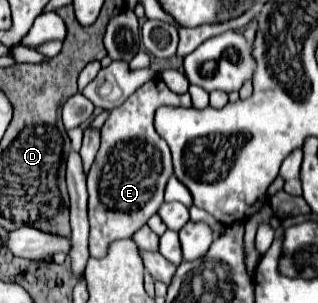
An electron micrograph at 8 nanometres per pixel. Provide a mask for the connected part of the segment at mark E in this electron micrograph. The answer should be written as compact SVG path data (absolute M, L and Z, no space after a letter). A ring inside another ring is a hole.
M153 79L137 89L123 105L111 109L101 127L101 147L87 177L91 257L103 257L107 245L115 239L131 237L163 203L165 181L173 175L173 165L169 145L153 127L153 115L161 105L192 107L191 96L177 95L163 81Z

